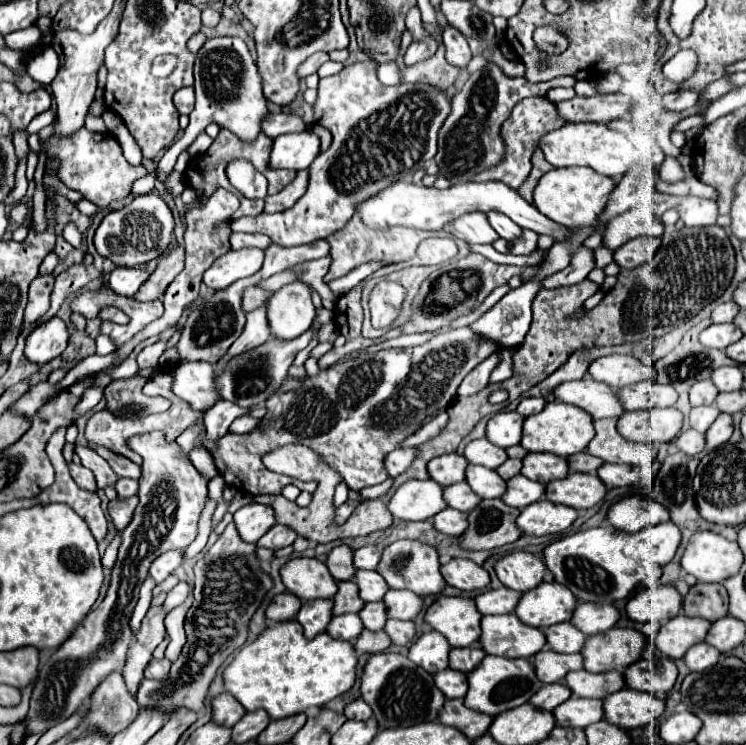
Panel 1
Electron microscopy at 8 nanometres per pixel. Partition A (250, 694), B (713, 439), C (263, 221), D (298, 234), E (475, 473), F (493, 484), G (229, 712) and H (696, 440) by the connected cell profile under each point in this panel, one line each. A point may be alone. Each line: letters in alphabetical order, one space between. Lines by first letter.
A
B
C D
E F
G
H

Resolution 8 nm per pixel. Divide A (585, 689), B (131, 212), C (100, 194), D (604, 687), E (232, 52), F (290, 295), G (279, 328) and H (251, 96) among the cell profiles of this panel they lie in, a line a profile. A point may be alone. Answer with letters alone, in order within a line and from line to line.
A D
B
C
E H
F G

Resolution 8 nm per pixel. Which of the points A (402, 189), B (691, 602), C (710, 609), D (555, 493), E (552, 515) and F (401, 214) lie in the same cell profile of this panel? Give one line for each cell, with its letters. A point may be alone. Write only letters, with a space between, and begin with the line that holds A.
A F
B C
D
E

